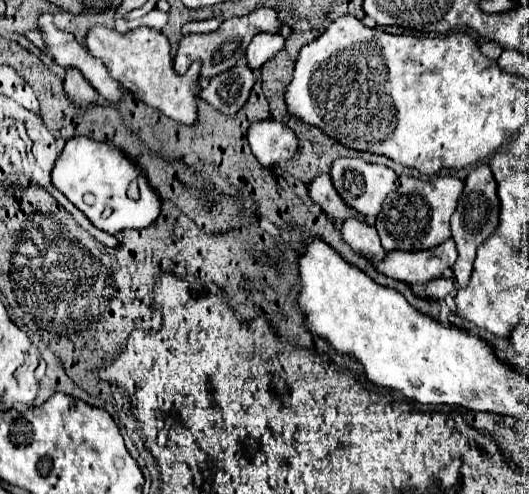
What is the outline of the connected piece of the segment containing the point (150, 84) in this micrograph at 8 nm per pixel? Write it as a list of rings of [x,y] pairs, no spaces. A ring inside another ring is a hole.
[[[93,25],[87,31],[85,45],[93,57],[105,63],[111,77],[119,81],[127,91],[131,91],[139,101],[159,109],[169,119],[179,121],[183,125],[193,125],[197,121],[199,99],[193,89],[197,83],[197,75],[199,75],[199,63],[193,63],[185,75],[177,75],[173,71],[169,41],[163,33],[149,29],[149,27],[139,27],[127,33],[117,33],[115,29]]]

